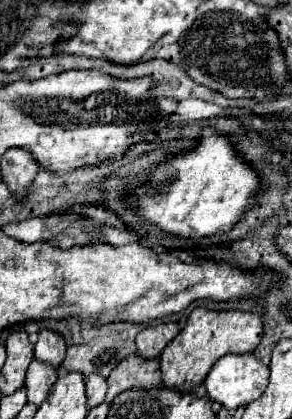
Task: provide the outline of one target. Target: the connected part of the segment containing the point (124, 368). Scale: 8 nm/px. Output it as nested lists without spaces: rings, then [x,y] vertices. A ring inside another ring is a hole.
[[[139,355],[125,357],[107,377],[109,391],[105,401],[111,403],[119,393],[139,387],[139,389],[153,389],[161,387],[159,375],[159,359],[141,359]]]

